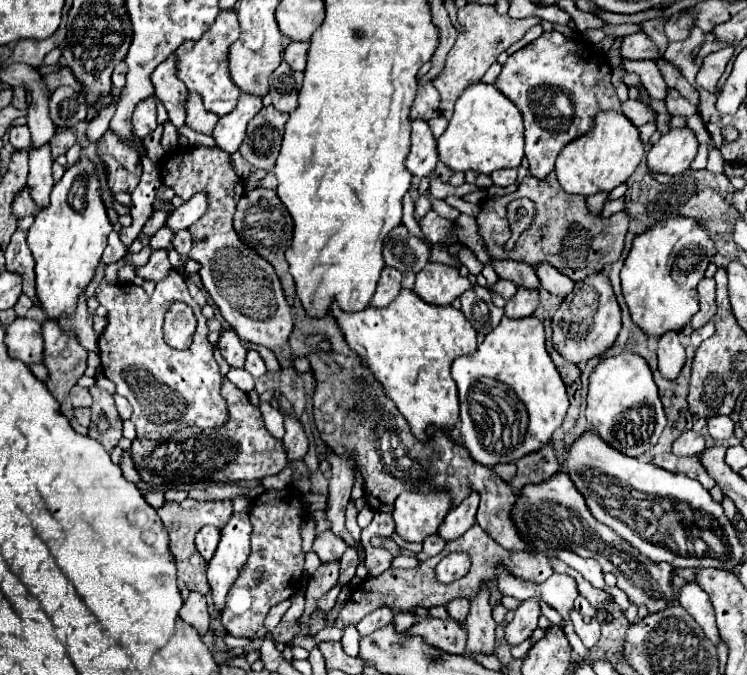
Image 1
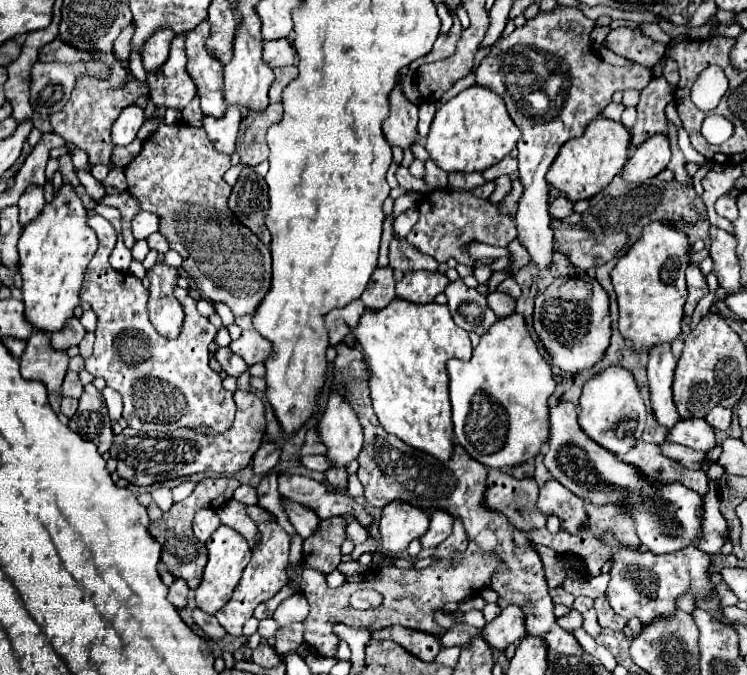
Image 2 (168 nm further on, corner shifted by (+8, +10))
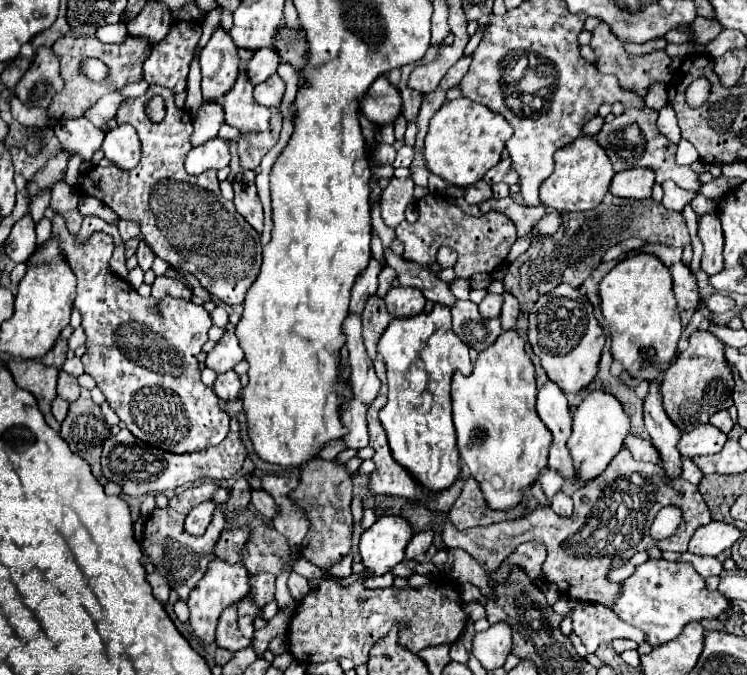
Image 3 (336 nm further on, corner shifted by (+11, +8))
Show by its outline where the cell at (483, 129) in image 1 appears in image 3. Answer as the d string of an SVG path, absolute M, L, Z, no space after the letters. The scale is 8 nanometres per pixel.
M469 98L445 102L441 110L435 112L435 116L431 118L425 138L427 168L431 170L431 174L443 178L447 184L467 188L479 182L485 172L499 162L505 142L511 134L513 128L507 124L507 120L479 102L473 102Z

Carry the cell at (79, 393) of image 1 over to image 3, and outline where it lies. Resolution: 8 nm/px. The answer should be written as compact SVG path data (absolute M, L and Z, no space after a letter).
M59 372L59 380L57 380L57 396L61 396L67 402L73 402L79 398L79 384L77 378L69 376L67 372Z

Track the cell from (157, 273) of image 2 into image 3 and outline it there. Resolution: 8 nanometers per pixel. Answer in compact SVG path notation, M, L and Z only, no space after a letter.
M159 276L155 278L153 282L153 292L151 296L161 300L165 296L173 296L173 298L185 298L185 300L191 300L193 298L193 292L187 288L187 284L183 284L181 280L177 278L167 278L167 276Z

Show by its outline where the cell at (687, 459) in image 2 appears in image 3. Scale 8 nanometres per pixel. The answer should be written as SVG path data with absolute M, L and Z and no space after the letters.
M629 434L629 436L625 438L625 448L635 456L635 460L655 462L655 464L657 464L657 452L655 452L655 448L649 444L649 440L643 440L643 438L637 438L637 436Z

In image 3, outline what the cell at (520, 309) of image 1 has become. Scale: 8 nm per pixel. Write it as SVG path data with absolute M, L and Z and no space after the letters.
M487 294L479 304L479 314L483 318L499 318L503 306L503 296L499 294Z

